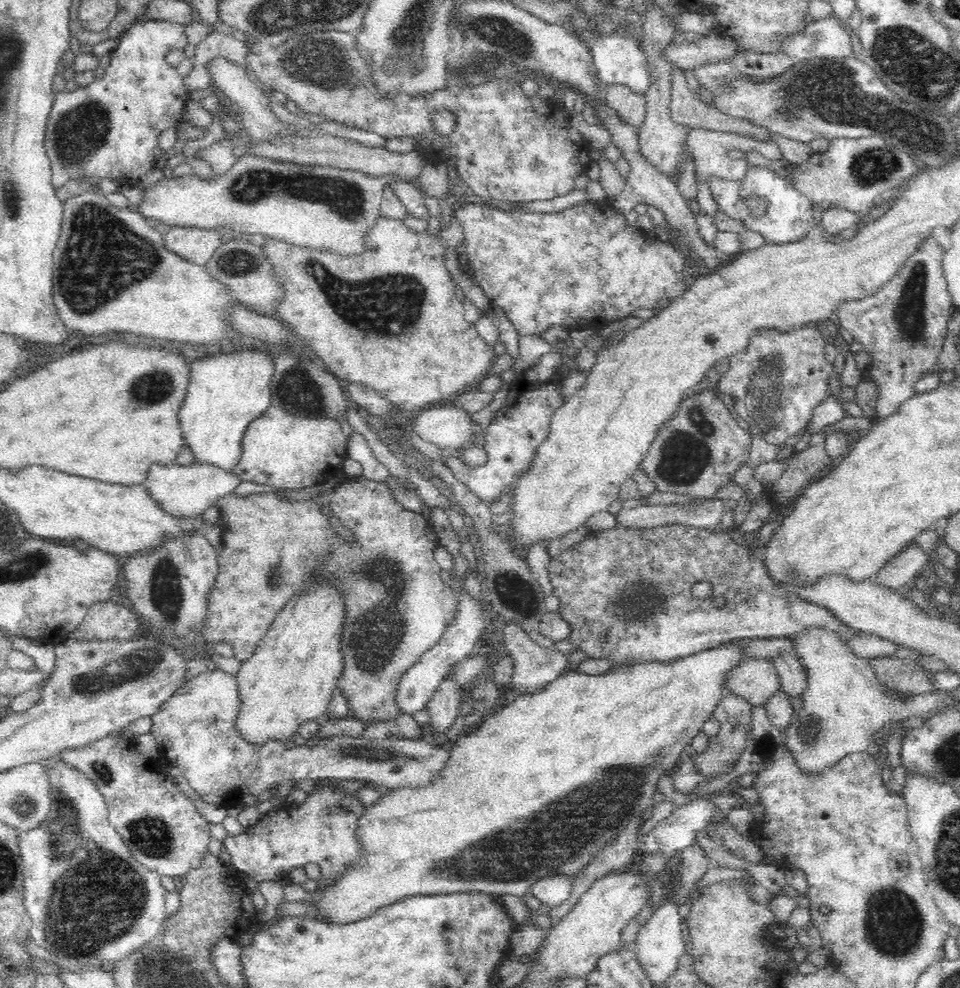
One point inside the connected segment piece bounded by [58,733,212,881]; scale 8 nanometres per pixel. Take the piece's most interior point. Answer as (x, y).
(164, 831)

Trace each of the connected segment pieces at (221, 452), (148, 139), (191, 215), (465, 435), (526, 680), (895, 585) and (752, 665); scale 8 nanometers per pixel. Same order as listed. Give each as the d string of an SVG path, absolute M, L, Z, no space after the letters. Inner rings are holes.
M234 351L233 353L218 353L216 355L200 357L191 362L189 385L186 398L179 410L179 423L183 439L192 450L193 462L213 464L226 472L234 473L234 466L240 462L242 456L242 438L250 422L260 418L262 413L271 405L270 381L275 373L274 358L276 352L262 351Z
M166 20L139 22L129 28L116 50L111 52L109 66L102 78L94 79L88 86L55 94L46 127L45 152L56 190L68 181L74 181L74 178L86 178L92 183L109 178L120 186L139 186L142 176L156 168L154 160L158 157L160 134L182 122L188 102L184 80L177 68L166 63L166 56L172 50L184 52L188 43L183 25Z
M247 155L236 161L236 164L226 174L222 176L212 176L208 180L202 180L195 173L191 177L174 177L169 179L164 177L163 180L153 184L150 190L144 191L142 204L138 205L138 212L145 216L151 223L162 222L162 224L178 227L196 227L196 228L213 228L219 231L228 231L232 233L245 232L246 234L265 235L267 238L275 238L276 240L283 240L288 244L294 246L301 246L304 248L313 248L316 250L329 250L335 252L340 256L356 256L366 252L366 232L376 224L380 214L380 203L382 202L382 190L388 185L390 177L374 176L366 174L362 171L353 171L330 166L320 165L303 165L286 161L275 161L268 158L256 157L254 155Z
M447 401L440 408L432 406L420 412L411 430L422 440L441 449L460 452L474 438L470 415Z
M508 622L500 629L503 633L504 647L515 663L511 683L506 688L506 692L512 699L520 695L540 692L546 684L560 678L565 673L568 659L558 649L536 644L517 623Z
M914 542L869 579L872 584L900 591L906 586L911 587L915 577L924 575L929 564L928 553Z
M748 658L728 672L724 694L734 693L754 706L765 705L780 691L780 677L767 658Z

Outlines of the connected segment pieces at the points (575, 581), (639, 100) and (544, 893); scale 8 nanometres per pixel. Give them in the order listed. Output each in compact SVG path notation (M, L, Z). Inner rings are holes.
M672 524L657 528L616 525L611 530L591 530L584 540L551 558L548 571L553 595L560 599L560 616L572 629L566 640L590 658L603 658L622 666L670 662L726 641L794 637L813 629L834 631L846 642L859 635L826 607L802 600L786 587L778 586L770 579L760 552L737 544L730 534L716 534L710 529ZM700 581L713 584L713 594L726 600L724 606L714 606L712 598L701 601L692 597L690 590Z
M611 83L606 87L605 99L622 121L639 130L646 116L645 96L634 93L628 86Z
M556 874L556 876L544 876L532 884L529 891L530 895L534 895L542 905L555 907L562 904L572 892L572 880L564 874Z

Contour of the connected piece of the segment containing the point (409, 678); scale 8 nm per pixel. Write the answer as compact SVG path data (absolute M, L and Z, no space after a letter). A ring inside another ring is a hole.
M467 589L461 592L457 602L457 613L455 613L454 622L449 624L449 628L445 631L443 638L438 641L436 646L429 648L398 682L396 703L402 709L402 713L411 715L426 709L428 702L432 700L434 692L438 690L440 682L442 682L446 672L448 672L448 668L454 662L460 662L468 656L474 655L476 652L476 642L481 637L481 632L483 632L484 628L485 604L485 600L480 601L480 599L472 597Z

